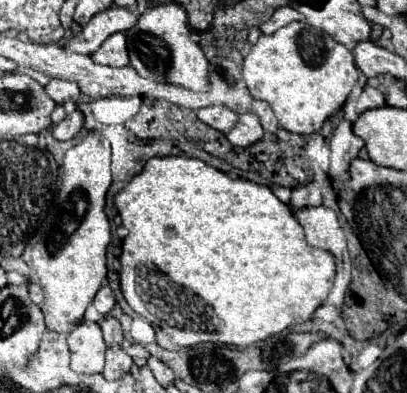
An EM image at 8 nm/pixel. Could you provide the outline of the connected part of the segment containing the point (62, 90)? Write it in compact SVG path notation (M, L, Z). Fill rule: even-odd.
M52 78L48 82L46 90L54 98L56 104L64 104L68 100L76 102L80 98L80 94L82 94L82 90L80 90L80 86L76 82L72 82L72 80L58 80L58 78Z

